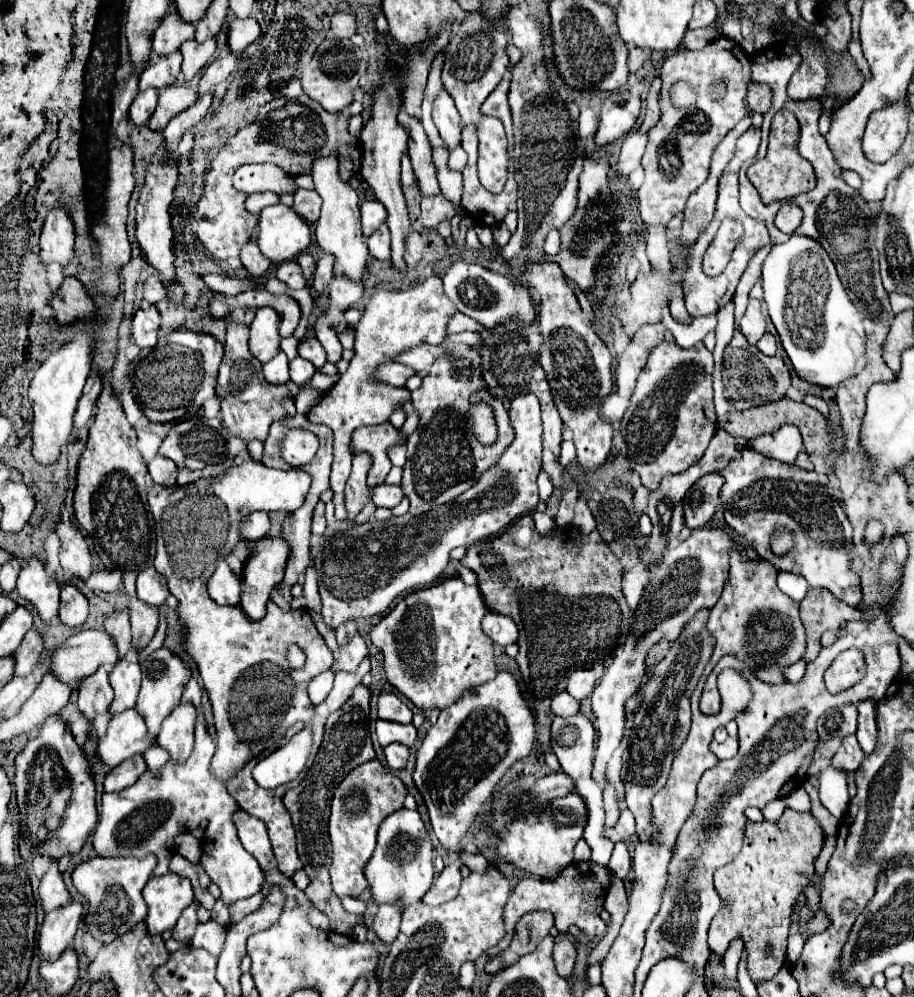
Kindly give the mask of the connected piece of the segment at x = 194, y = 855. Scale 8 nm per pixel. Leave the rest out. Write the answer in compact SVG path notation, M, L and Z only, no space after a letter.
M185 833L185 835L179 835L175 839L177 843L177 853L181 853L183 857L187 857L191 863L197 863L201 859L201 843L191 835L191 833Z

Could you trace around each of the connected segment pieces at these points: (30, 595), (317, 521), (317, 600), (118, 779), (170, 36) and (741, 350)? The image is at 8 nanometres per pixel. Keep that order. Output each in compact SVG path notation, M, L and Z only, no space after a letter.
M31 557L21 569L17 579L17 591L23 599L35 605L43 621L51 623L57 617L61 583L55 577L49 577L47 567L39 557Z
M319 501L315 507L315 515L313 515L313 535L323 535L325 533L325 503Z
M307 569L305 573L305 585L303 585L303 597L306 600L307 609L309 611L315 611L315 613L321 613L321 598L319 594L319 586L317 579L315 579L315 573L313 569Z
M133 755L127 761L123 761L121 765L113 767L107 777L105 777L105 791L117 791L117 789L125 789L129 785L133 785L137 781L139 775L143 775L147 771L147 763L143 759L143 755Z
M171 9L153 35L153 51L157 55L167 55L179 49L179 45L187 39L195 37L195 25L181 19L181 15Z
M735 331L733 341L727 345L723 357L723 385L725 385L725 399L731 401L735 409L743 411L783 399L787 387L791 385L791 375L783 359L763 355L755 345L747 343L741 331Z

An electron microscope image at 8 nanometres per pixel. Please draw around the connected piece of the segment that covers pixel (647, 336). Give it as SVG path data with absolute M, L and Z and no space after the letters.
M653 323L653 325L643 325L639 329L631 343L627 345L623 357L619 357L617 367L615 367L615 383L617 383L617 393L623 397L631 397L635 389L635 381L641 373L641 369L647 363L647 357L653 347L657 347L663 341L665 327L663 323Z

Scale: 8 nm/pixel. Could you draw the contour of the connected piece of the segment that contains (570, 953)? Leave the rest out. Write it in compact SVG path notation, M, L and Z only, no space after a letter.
M559 933L555 949L553 949L553 961L555 961L555 969L563 979L571 979L573 977L573 967L577 961L577 947L569 941L567 933Z

